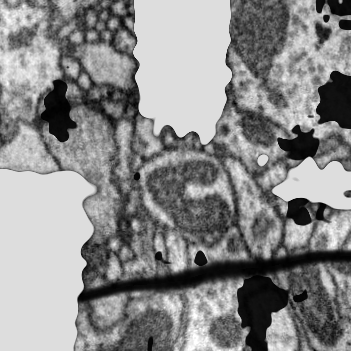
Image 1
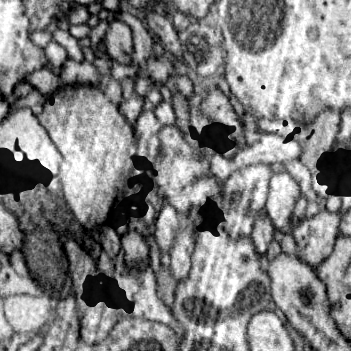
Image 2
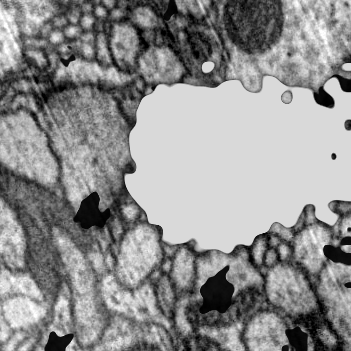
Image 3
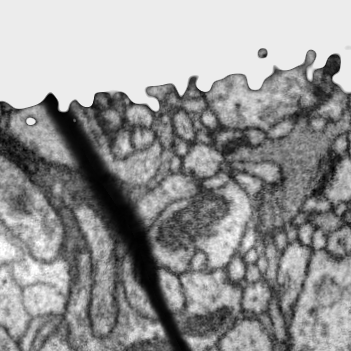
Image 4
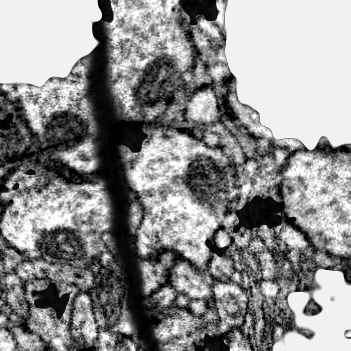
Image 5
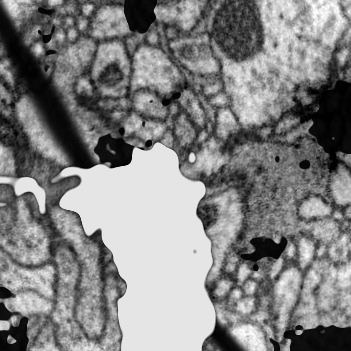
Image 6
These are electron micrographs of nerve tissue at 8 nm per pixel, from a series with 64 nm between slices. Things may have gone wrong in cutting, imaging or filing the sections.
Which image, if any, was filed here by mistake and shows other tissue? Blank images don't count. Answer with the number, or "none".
5

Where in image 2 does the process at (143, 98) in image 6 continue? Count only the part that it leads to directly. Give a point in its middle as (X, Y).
(165, 112)

